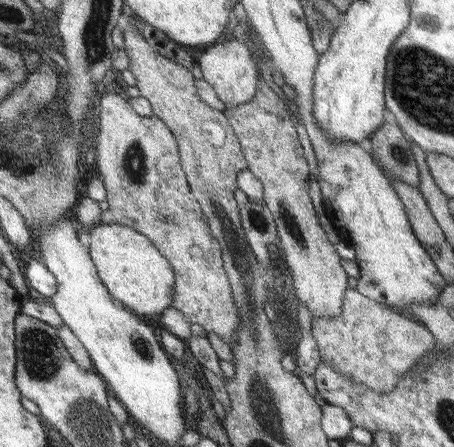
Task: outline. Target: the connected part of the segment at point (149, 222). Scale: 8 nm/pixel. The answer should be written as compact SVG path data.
M102 89L99 118L100 126L98 126L98 130L100 133L97 137L96 158L92 159L92 164L95 172L102 177L104 186L107 190L107 201L109 204L109 208L102 213L99 223L116 223L129 226L134 230L139 231L140 234L147 235L147 237L151 239L154 245L168 259L168 262L171 263L171 266L176 273L176 286L174 290L174 300L171 304L172 308L176 308L178 312L182 312L186 317L186 320L191 324L199 324L204 328L206 333L214 332L222 339L222 341L224 341L224 343L228 344L228 346L234 346L234 341L236 341L236 330L238 330L238 326L240 326L240 316L238 315L239 311L236 310L234 294L232 294L231 291L231 283L230 279L227 277L226 268L222 268L223 252L220 252L220 244L218 244L218 239L213 234L211 228L208 228L208 224L202 220L202 210L200 210L198 199L192 196L193 192L191 188L188 188L189 182L186 182L187 175L182 167L180 146L177 142L177 138L170 128L163 122L163 119L158 118L154 114L148 117L137 113L131 105L130 99L121 97L116 91Z

